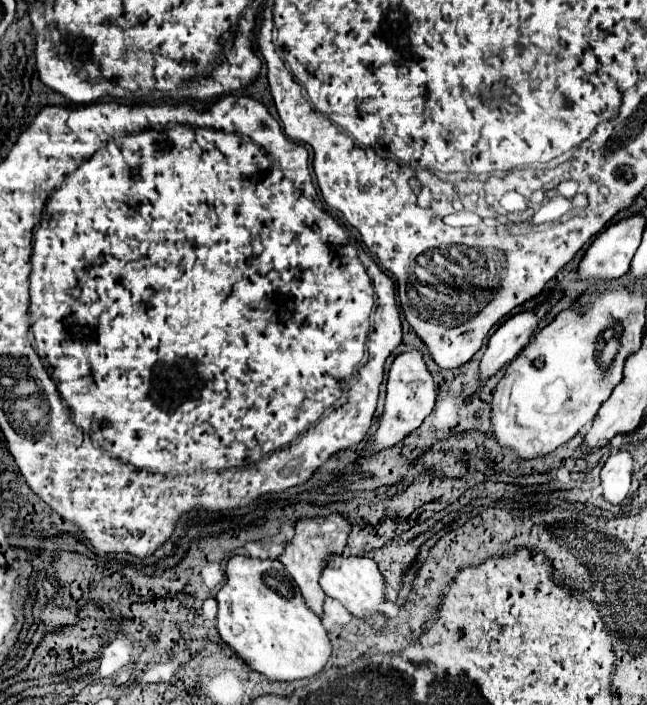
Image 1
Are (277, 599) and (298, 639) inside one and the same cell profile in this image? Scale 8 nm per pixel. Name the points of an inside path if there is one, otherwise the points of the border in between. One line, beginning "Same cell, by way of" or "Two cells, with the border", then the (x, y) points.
Same cell, by way of (282, 623)

